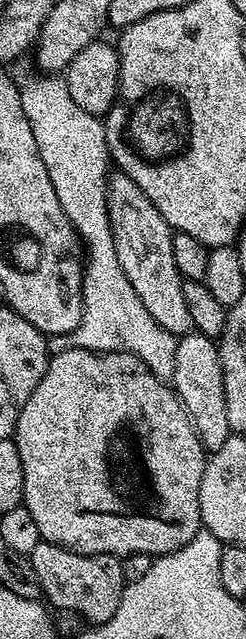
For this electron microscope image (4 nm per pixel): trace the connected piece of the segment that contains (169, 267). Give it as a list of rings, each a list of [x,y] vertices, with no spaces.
[[[115,172],[107,180],[107,207],[109,208],[109,224],[113,228],[113,244],[117,248],[117,262],[121,264],[121,272],[129,284],[133,284],[133,292],[137,292],[141,304],[149,311],[149,316],[165,328],[165,332],[176,336],[192,333],[189,311],[185,305],[183,283],[185,279],[177,272],[177,264],[173,261],[173,233],[171,225],[164,220],[161,212],[125,176]]]

